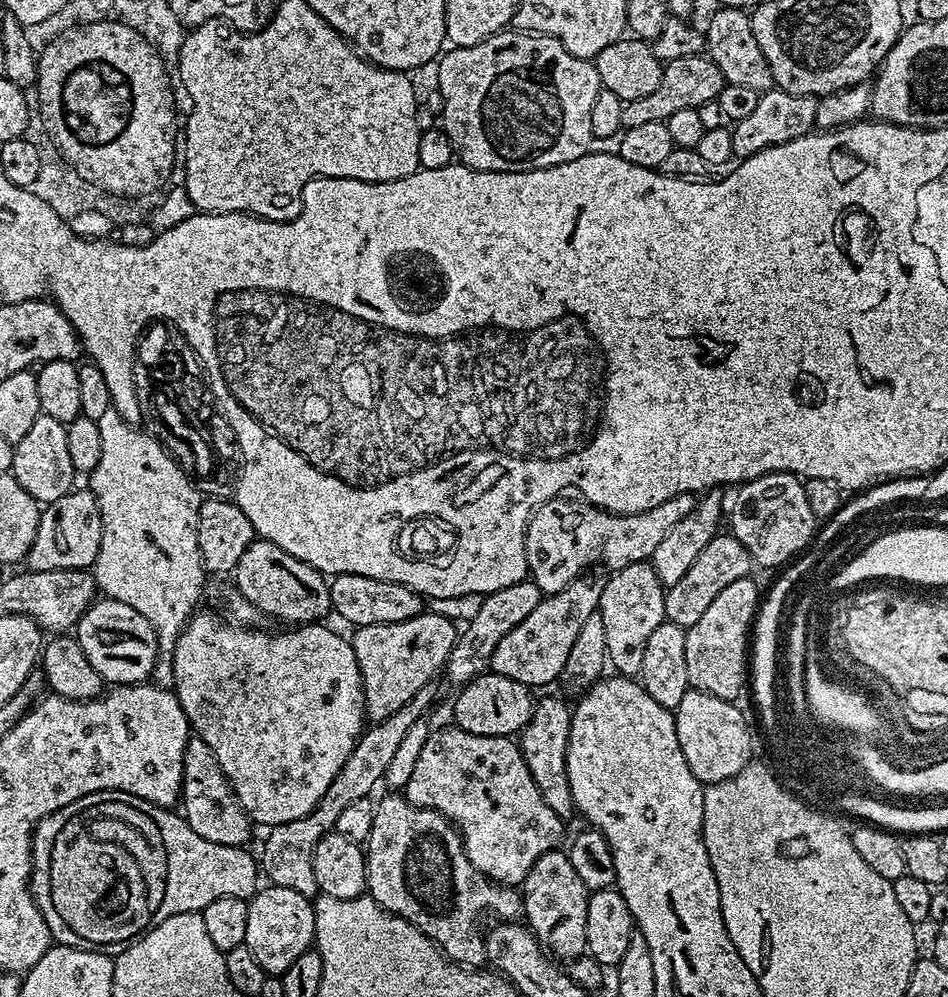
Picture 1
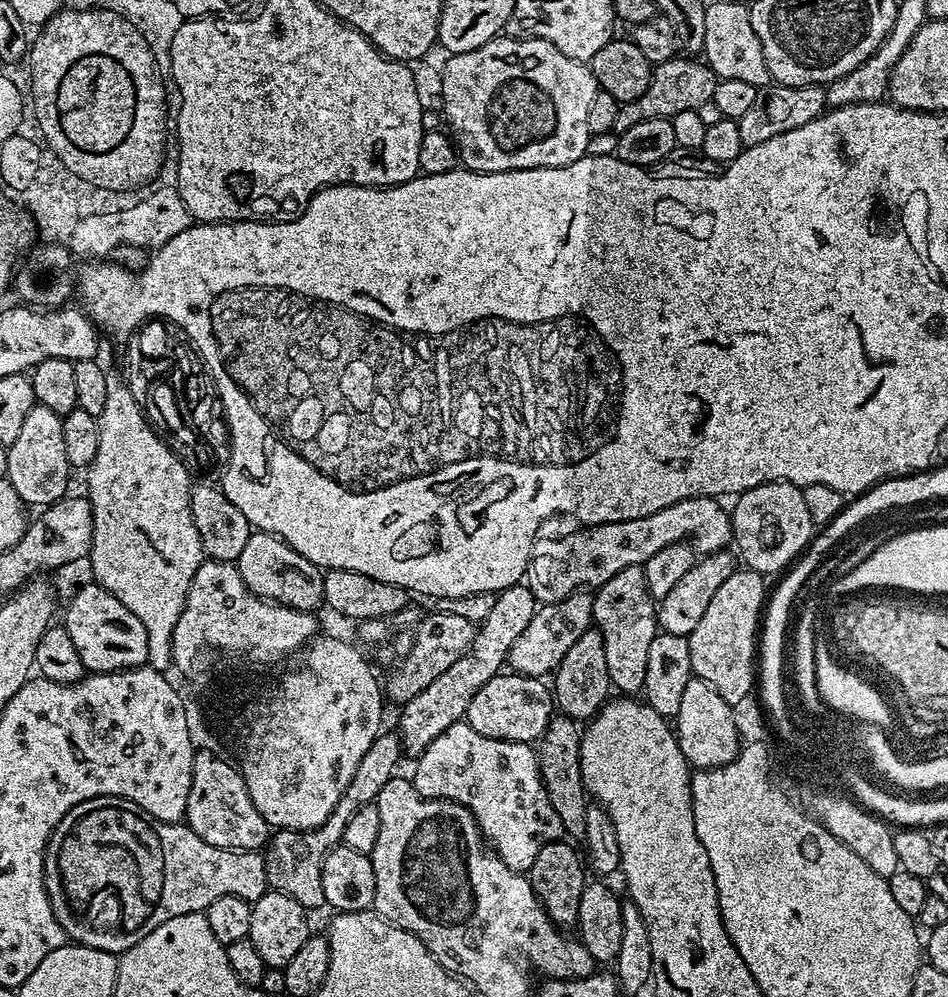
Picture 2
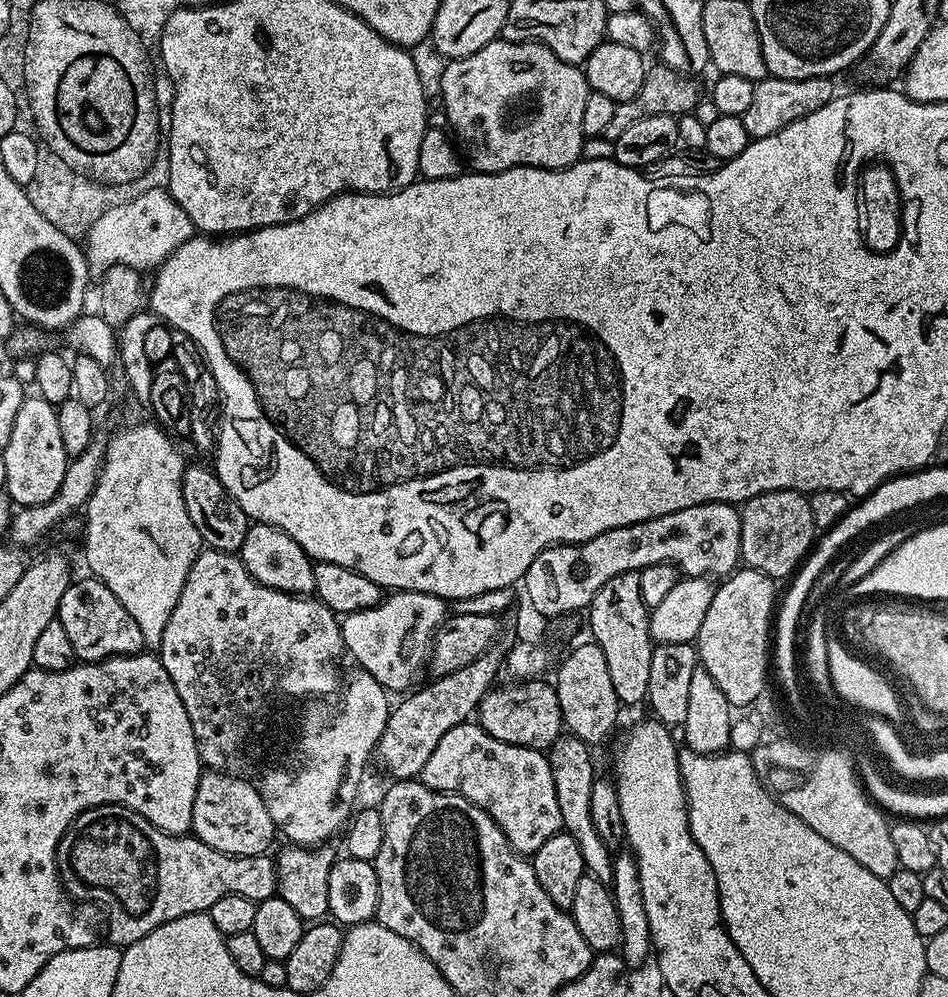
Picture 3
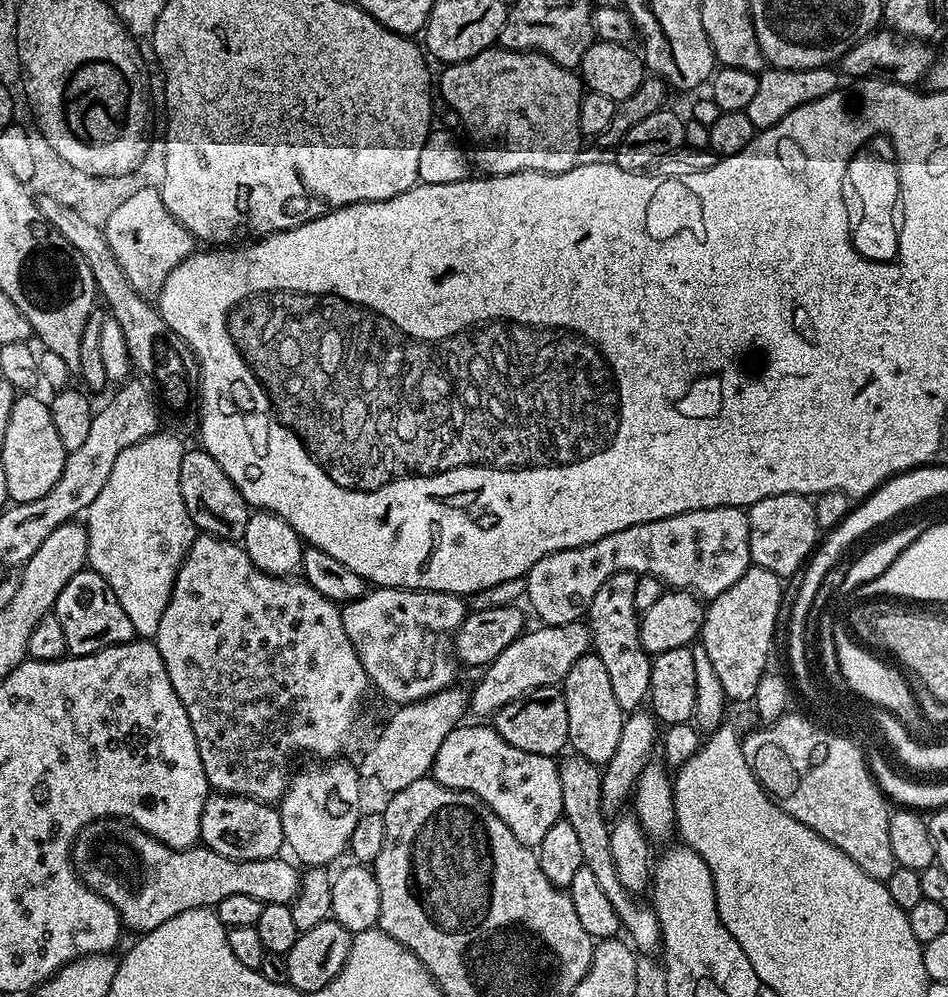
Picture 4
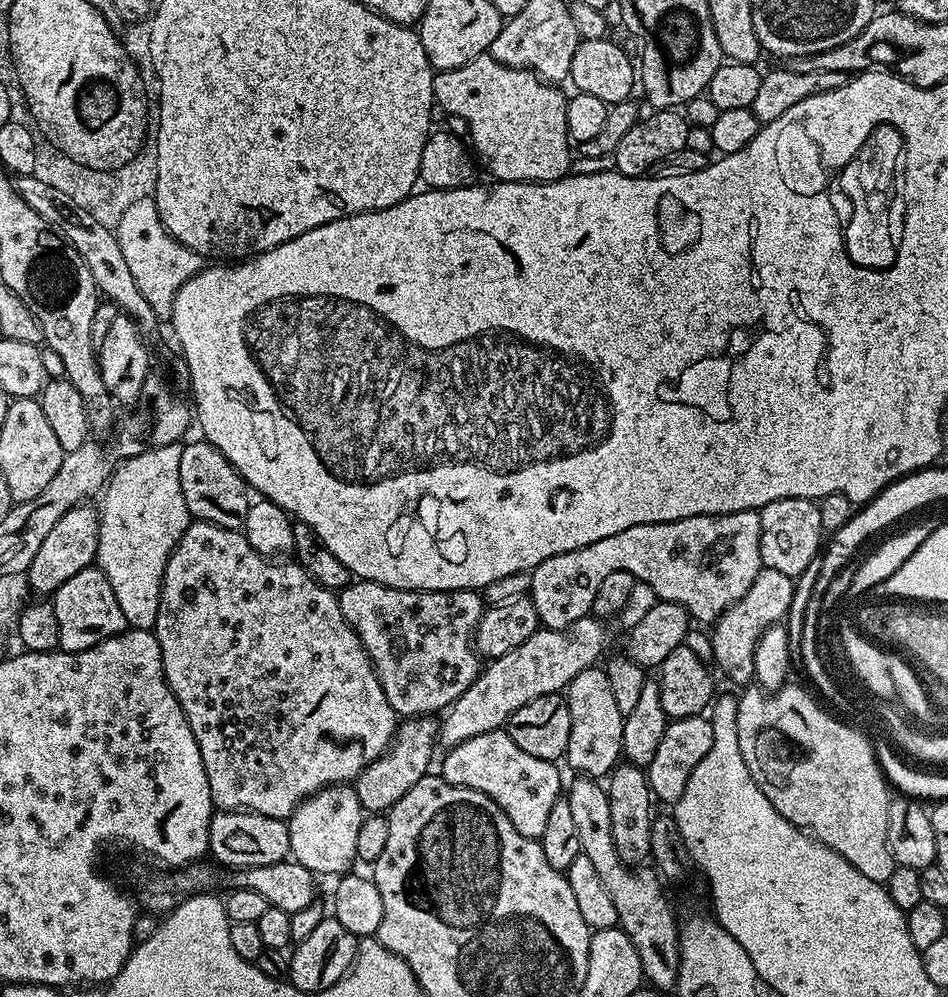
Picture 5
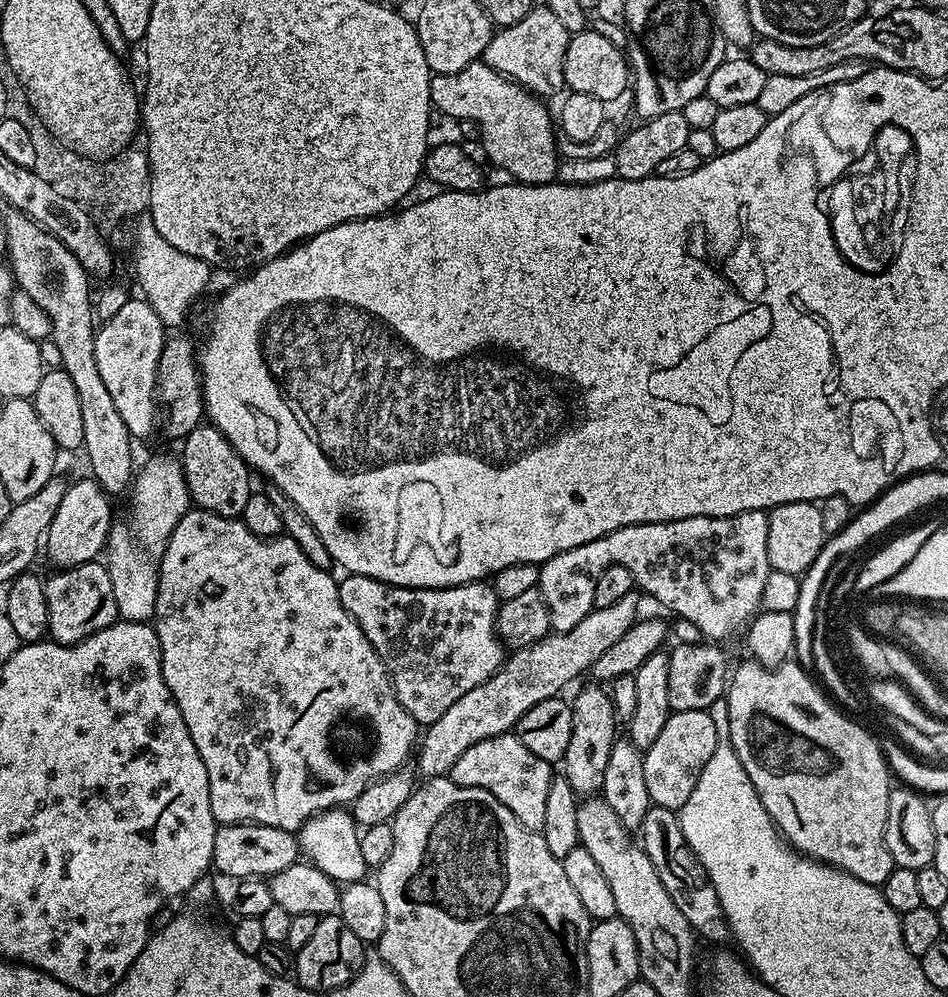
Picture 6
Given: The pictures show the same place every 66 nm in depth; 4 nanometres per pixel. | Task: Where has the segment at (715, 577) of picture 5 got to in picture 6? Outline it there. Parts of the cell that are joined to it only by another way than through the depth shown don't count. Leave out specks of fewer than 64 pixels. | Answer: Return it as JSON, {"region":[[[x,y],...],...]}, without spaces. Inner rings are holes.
{"region":[[[764,510],[743,512],[737,516],[695,516],[694,518],[682,518],[681,520],[658,522],[657,524],[631,524],[625,528],[614,530],[602,538],[594,538],[594,542],[586,542],[582,546],[574,546],[574,550],[562,550],[562,554],[554,554],[554,558],[550,558],[545,564],[539,565],[540,582],[538,587],[542,598],[546,602],[546,610],[550,614],[552,632],[569,632],[574,630],[574,626],[578,626],[578,622],[582,622],[582,618],[586,618],[586,614],[592,611],[594,607],[594,586],[598,586],[598,578],[602,578],[602,570],[617,564],[618,566],[626,566],[636,580],[639,591],[644,594],[649,592],[662,607],[669,608],[673,612],[673,617],[680,617],[689,622],[694,622],[694,625],[700,629],[702,636],[709,641],[725,642],[724,640],[730,639],[740,627],[741,631],[761,611],[760,599],[762,598],[762,590],[766,590],[766,578],[770,571],[768,554],[766,552],[767,530],[768,512]]]}

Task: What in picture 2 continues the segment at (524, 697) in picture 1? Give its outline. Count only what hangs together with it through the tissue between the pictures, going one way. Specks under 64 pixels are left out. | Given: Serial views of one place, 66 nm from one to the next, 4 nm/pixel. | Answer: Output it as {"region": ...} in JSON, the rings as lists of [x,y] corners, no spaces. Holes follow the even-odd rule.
{"region":[[[501,674],[490,678],[490,682],[486,682],[486,686],[482,686],[474,698],[470,698],[464,720],[471,728],[478,730],[478,734],[486,734],[486,738],[519,744],[539,741],[554,715],[554,696],[549,685],[547,688],[544,683],[543,679],[519,674]]]}

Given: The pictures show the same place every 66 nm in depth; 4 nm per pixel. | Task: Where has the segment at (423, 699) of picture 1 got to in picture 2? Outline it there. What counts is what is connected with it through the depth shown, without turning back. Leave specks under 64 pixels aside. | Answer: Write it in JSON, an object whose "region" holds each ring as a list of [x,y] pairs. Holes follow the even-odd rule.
{"region":[[[381,731],[370,746],[370,750],[362,754],[362,762],[358,762],[356,777],[352,779],[350,786],[346,786],[338,806],[334,806],[330,818],[326,818],[322,826],[312,828],[308,832],[295,832],[285,828],[277,831],[269,839],[262,855],[266,866],[268,887],[271,891],[286,894],[294,898],[294,902],[298,902],[303,908],[309,910],[325,907],[322,894],[322,862],[326,854],[330,854],[330,850],[334,850],[342,843],[350,814],[354,814],[354,810],[362,806],[373,803],[378,790],[382,790],[382,786],[386,786],[386,782],[390,782],[390,778],[397,775],[399,768],[396,767],[400,764],[400,756],[402,757],[402,745],[399,735],[395,731]]]}

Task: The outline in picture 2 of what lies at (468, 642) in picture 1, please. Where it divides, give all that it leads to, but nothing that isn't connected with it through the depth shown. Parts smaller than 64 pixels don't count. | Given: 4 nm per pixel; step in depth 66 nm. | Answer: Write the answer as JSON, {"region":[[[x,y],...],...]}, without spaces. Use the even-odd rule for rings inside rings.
{"region":[[[521,582],[496,593],[490,614],[486,614],[486,618],[478,625],[474,642],[470,642],[470,648],[462,654],[462,658],[458,658],[458,662],[454,662],[454,666],[450,666],[446,674],[438,674],[438,678],[434,678],[434,682],[430,682],[430,686],[426,686],[422,694],[410,698],[399,709],[398,735],[407,755],[409,752],[412,758],[420,757],[426,746],[430,746],[430,742],[434,742],[434,738],[442,734],[442,730],[464,720],[464,711],[468,709],[470,698],[474,698],[474,694],[478,694],[478,690],[482,690],[482,686],[486,686],[490,678],[501,675],[502,669],[508,663],[510,646],[514,646],[518,634],[526,630],[537,607],[538,601],[528,589],[527,583]]]}

